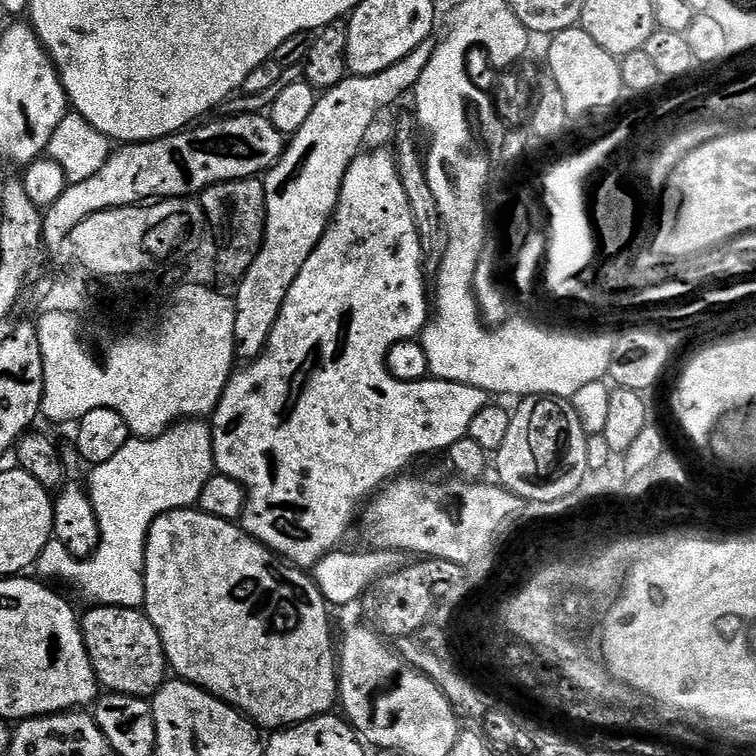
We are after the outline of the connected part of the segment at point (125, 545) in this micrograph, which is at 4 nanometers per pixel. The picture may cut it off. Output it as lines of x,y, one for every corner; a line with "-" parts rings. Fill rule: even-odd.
185,418
166,429
161,436
129,438
114,458
91,465
89,472
92,473
86,479
86,491
98,518
98,546
91,556
81,558
70,554
62,542
53,538
49,544
42,546
42,554
38,554
35,575
48,582
61,580
64,584
73,584
86,599
92,600
88,602
96,606
139,609
144,603
144,551
150,526
162,514
179,508
191,508
199,501
202,486
206,486
208,479
216,472
212,429
203,419

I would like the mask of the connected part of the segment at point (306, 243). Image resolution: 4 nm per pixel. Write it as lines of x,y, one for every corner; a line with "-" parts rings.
425,42
406,58
386,66
378,74
344,77
338,86
323,89
317,95
314,110
302,128
291,133
284,152
275,166
263,173
266,190
266,230
264,241
246,274
235,285
234,342
241,361
251,362
267,347
270,330
282,308
282,302
298,278
298,270
314,254
314,246
328,229
334,210
340,201
346,170
365,147
364,139
380,111
403,92
415,89
422,70
426,70
433,45

